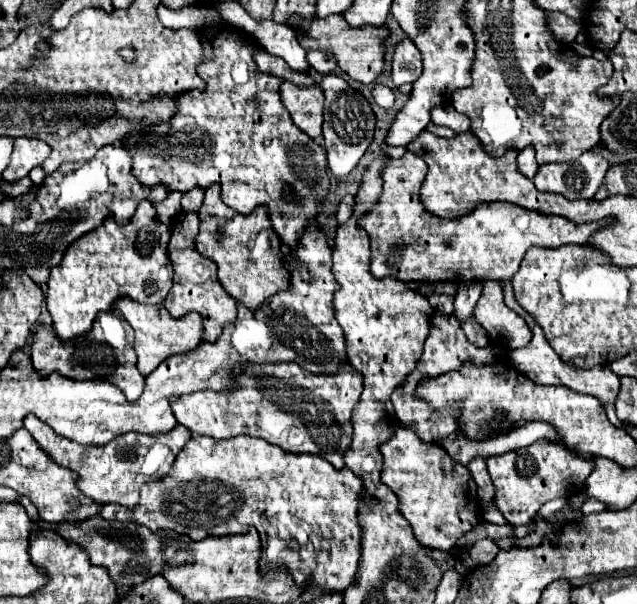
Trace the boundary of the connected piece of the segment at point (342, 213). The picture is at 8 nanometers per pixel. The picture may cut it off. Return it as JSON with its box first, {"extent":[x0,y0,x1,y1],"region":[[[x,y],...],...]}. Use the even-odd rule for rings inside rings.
{"extent":[338,194,354,224],"region":[[[346,194],[342,200],[340,200],[340,206],[338,206],[338,224],[340,222],[346,222],[350,216],[352,216],[352,210],[354,210],[354,196]]]}

